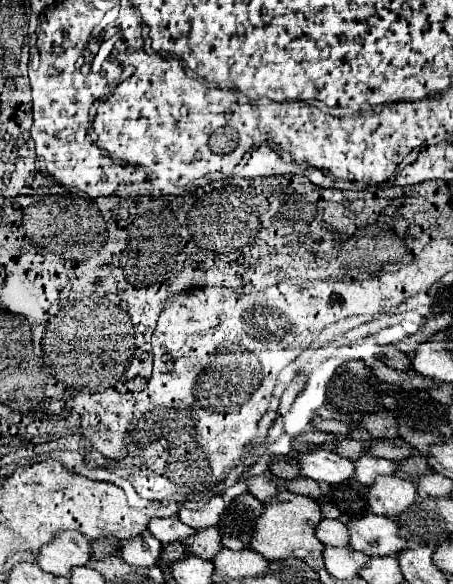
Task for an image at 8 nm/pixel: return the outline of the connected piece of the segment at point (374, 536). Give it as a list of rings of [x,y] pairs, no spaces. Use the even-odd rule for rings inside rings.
[[[367,514],[347,522],[349,546],[367,556],[397,556],[407,542],[397,536],[397,524],[379,514]]]

